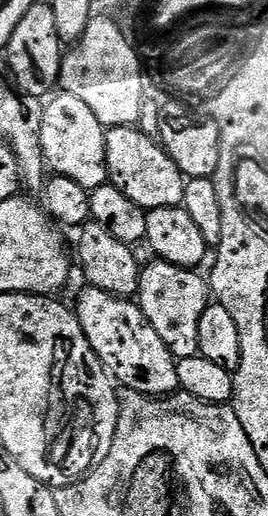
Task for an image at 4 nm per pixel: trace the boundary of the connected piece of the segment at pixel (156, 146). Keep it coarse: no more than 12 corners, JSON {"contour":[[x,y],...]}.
{"contour":[[104,135],[108,181],[138,207],[184,204],[184,172],[159,140]]}

